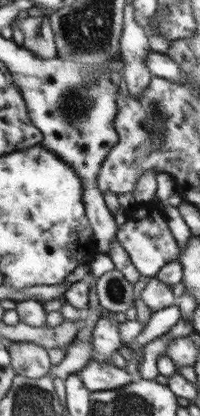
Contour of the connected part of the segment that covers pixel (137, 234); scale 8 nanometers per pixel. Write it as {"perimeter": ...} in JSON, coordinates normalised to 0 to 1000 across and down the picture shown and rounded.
{"perimeter":[[[690,502],[670,512],[645,507],[635,524],[635,536],[600,543],[585,558],[590,584],[630,599],[640,618],[710,663],[780,668],[790,647],[815,647],[840,630],[890,620],[890,594],[840,550],[840,531],[750,502]]]}

